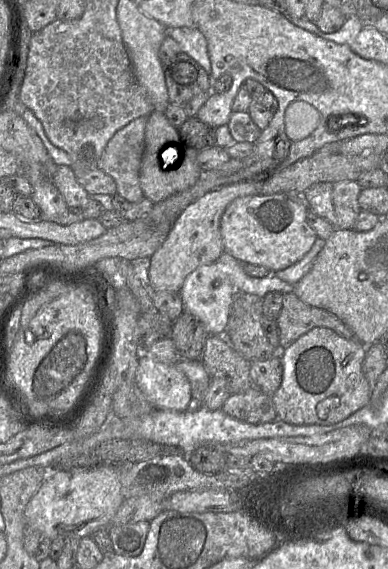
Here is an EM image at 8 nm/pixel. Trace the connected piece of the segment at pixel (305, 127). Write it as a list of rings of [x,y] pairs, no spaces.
[[[305,101],[292,102],[285,111],[285,131],[292,141],[308,137],[318,126],[320,113]]]

